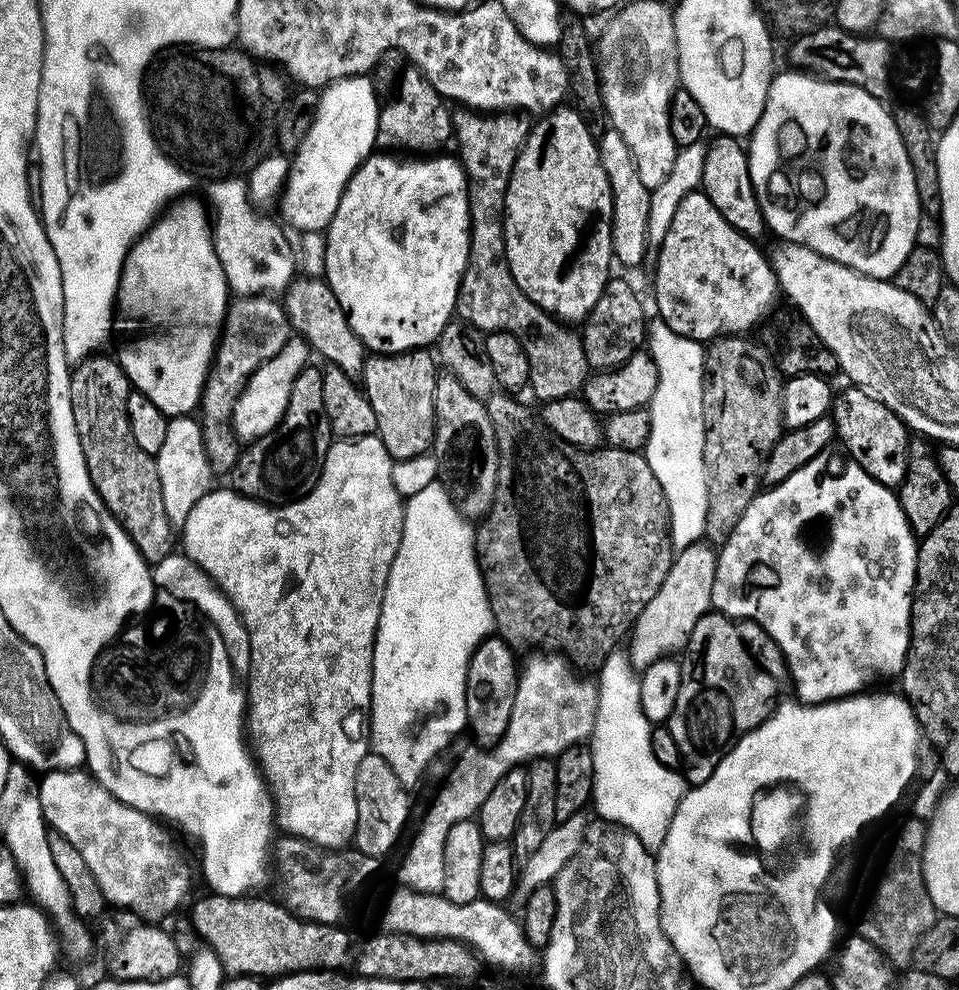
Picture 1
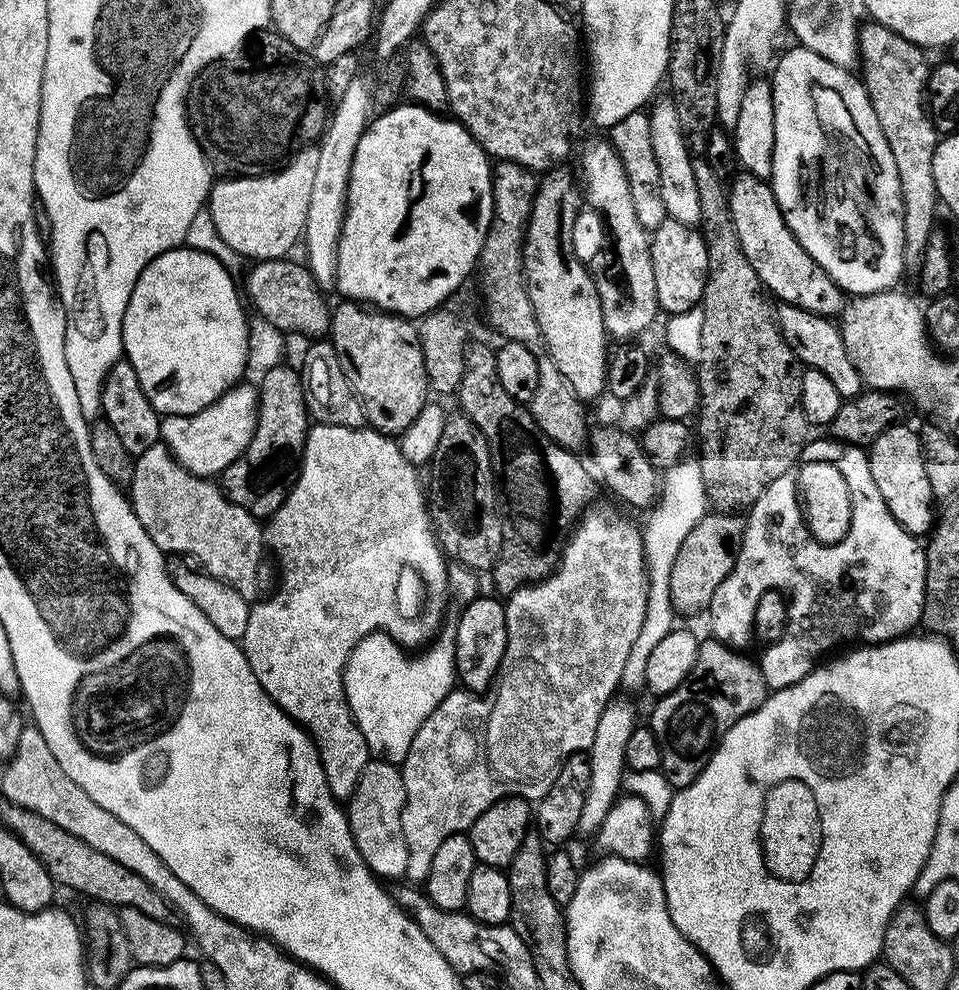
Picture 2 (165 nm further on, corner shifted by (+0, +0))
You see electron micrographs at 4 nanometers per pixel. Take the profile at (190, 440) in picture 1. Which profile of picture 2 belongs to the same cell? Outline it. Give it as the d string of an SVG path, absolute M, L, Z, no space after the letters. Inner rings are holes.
M163 443L150 446L146 455L135 457L134 464L137 469L148 464L148 480L133 479L130 503L138 522L161 552L200 558L209 575L238 590L242 598L258 600L258 566L264 560L266 544L263 539L247 536L256 528L255 518L236 504L230 505L228 516L224 516L224 496L216 482L187 472Z

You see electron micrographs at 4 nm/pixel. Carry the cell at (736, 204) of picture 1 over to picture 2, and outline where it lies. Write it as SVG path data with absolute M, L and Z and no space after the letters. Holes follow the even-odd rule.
M743 170L737 173L728 184L730 218L734 222L742 254L746 254L750 266L754 266L761 284L777 301L810 310L819 316L839 317L846 303L845 293L828 277L826 270L806 254L798 238L794 238L774 198L771 183Z

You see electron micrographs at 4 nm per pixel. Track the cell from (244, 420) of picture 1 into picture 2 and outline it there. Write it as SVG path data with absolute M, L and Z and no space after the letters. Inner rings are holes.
M241 382L235 388L228 389L219 400L210 406L206 406L198 414L193 416L164 416L160 421L161 441L172 451L172 457L185 468L187 472L192 472L196 476L205 478L216 478L216 475L227 473L230 462L248 449L248 443L252 441L252 435L256 429L256 414L258 411L258 392L247 382Z

